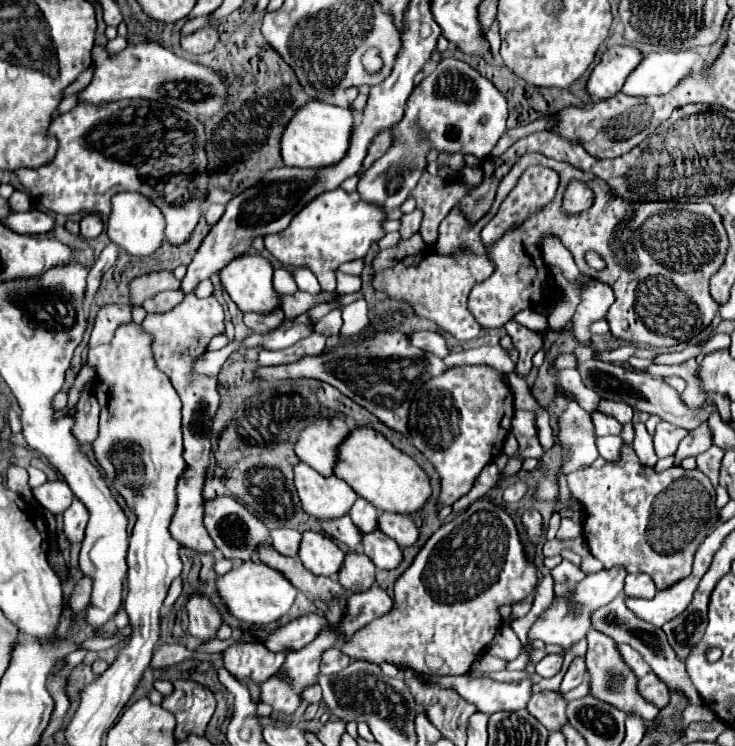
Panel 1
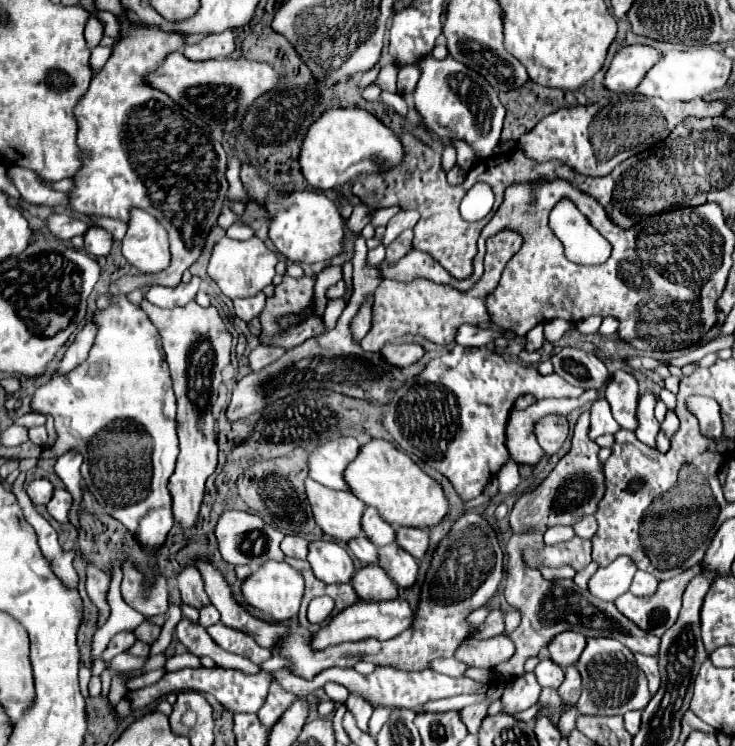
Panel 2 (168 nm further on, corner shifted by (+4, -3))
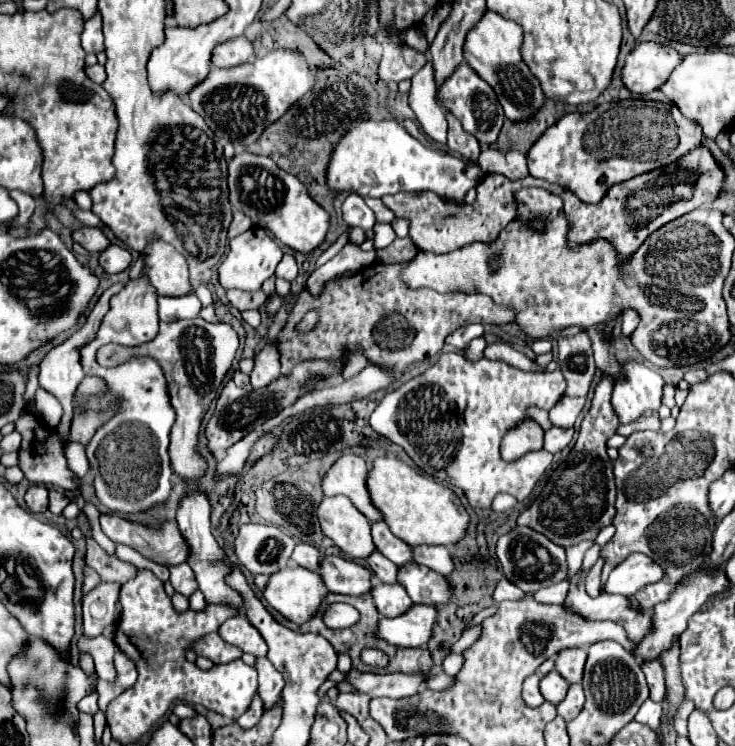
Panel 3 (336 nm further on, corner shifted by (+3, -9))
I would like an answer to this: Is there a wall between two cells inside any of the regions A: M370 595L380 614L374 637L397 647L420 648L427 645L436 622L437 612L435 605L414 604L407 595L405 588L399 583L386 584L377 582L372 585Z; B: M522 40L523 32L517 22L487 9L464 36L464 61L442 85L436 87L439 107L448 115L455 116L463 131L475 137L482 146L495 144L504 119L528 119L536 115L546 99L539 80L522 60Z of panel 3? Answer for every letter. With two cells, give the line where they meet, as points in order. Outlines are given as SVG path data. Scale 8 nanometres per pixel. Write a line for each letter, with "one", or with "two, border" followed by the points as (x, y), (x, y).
A: two, border (413, 602), (398, 615), (380, 617)
B: two, border (464, 60), (493, 90), (506, 118)

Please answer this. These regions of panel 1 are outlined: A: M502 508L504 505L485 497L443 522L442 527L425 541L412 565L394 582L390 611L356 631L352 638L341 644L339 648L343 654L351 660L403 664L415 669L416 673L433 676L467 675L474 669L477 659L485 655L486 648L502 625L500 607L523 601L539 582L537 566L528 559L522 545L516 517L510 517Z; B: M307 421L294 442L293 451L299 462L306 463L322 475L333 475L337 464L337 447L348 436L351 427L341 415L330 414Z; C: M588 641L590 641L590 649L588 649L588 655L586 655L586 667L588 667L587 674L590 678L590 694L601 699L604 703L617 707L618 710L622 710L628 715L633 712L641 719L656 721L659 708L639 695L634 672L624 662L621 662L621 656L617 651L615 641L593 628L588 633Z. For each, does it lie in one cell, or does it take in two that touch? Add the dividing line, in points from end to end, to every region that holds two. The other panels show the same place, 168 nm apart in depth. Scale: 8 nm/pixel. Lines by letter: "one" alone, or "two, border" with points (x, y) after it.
A: one
B: one
C: one

